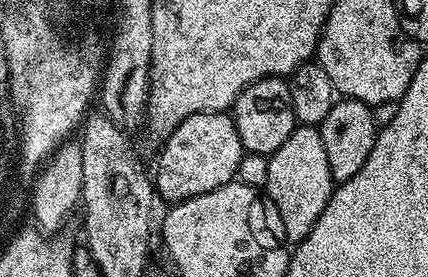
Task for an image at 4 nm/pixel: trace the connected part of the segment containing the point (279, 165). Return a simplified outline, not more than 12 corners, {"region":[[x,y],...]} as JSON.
{"region":[[296,126],[267,157],[265,196],[291,242],[333,191],[318,127]]}

